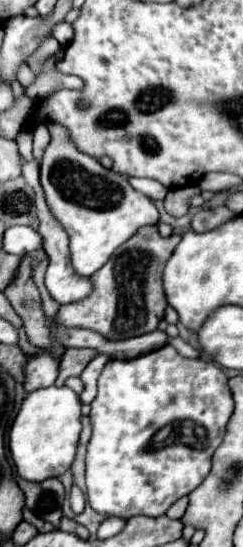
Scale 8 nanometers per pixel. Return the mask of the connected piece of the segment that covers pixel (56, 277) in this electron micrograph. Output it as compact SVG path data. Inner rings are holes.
M23 161L23 177L25 181L35 189L37 193L37 215L39 215L39 235L43 239L43 249L49 257L49 267L47 267L47 273L45 273L45 287L49 291L49 295L57 301L57 303L73 303L73 301L79 301L83 297L87 297L91 293L91 281L87 277L81 277L73 271L73 265L71 265L71 257L69 257L69 239L67 239L67 233L63 231L63 227L51 217L47 205L45 205L45 197L43 197L43 189L39 185L39 163L37 161L31 161L31 163L25 163Z

